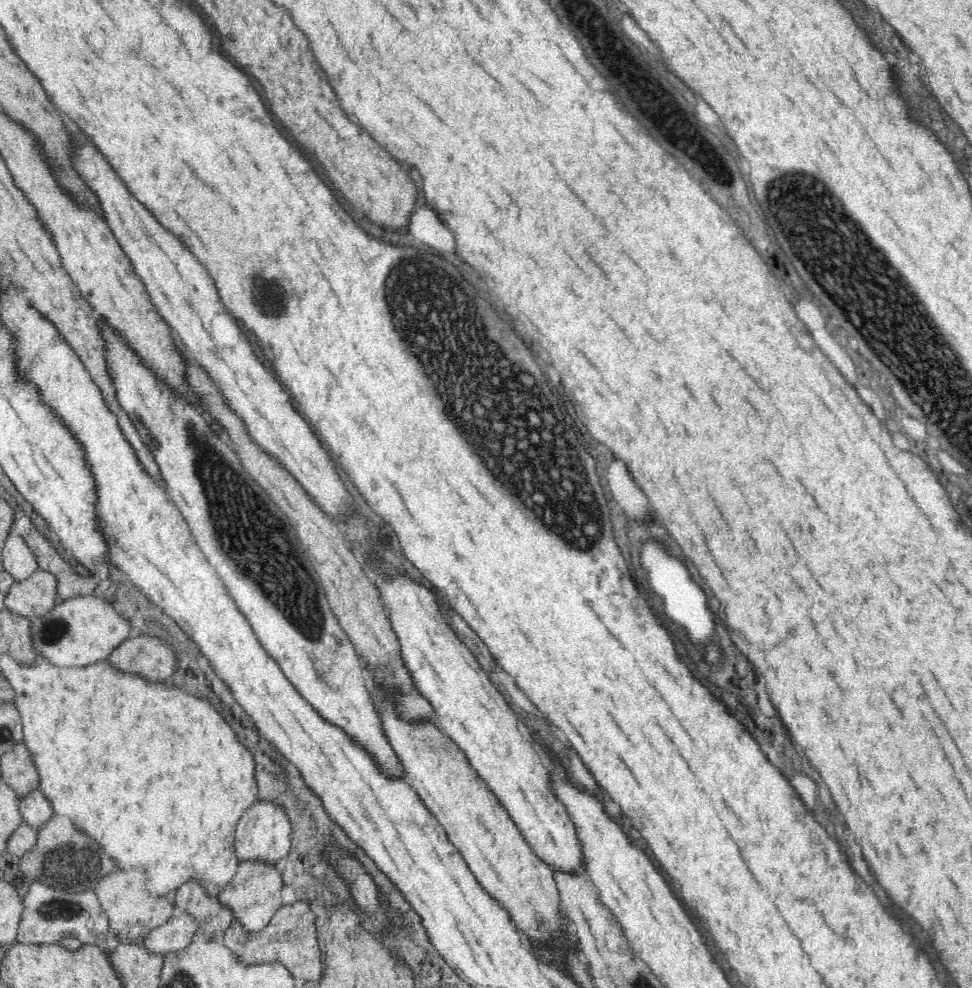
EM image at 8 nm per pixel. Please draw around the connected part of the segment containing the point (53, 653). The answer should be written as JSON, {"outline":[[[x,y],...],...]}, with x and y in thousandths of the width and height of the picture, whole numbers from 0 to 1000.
{"outline":[[[83,603],[67,606],[51,619],[32,626],[31,646],[38,662],[43,662],[55,673],[61,675],[91,674],[101,668],[109,668],[117,656],[137,642],[134,627],[117,616],[109,604]]]}

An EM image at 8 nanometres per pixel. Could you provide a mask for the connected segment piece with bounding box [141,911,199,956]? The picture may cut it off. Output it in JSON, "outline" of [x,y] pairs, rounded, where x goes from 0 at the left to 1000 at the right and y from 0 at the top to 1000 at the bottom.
{"outline":[[[191,922],[180,924],[167,937],[154,941],[145,953],[150,961],[171,968],[191,960],[204,942],[204,934]]]}

